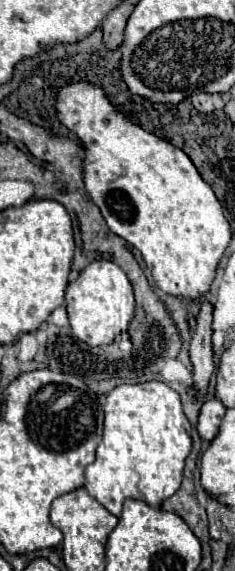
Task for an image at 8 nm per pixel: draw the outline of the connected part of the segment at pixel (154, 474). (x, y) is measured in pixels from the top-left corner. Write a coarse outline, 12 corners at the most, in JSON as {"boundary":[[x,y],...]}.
{"boundary":[[165,382],[107,394],[87,492],[115,516],[179,490],[191,424]]}

